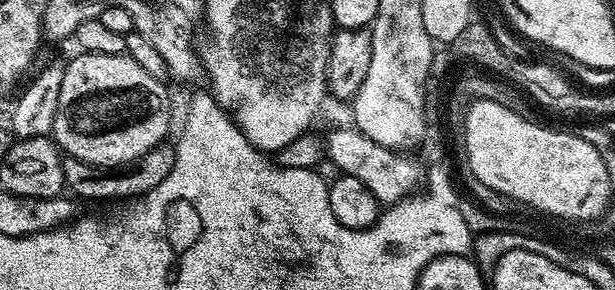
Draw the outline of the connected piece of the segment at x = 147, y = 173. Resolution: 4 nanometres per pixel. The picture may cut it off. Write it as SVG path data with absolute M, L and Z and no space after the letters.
M164 142L153 150L141 154L141 158L133 158L133 162L118 164L112 168L93 166L89 162L81 162L69 155L63 156L63 182L66 191L72 197L83 200L131 200L142 198L149 190L157 190L165 178L169 178L169 170L175 165L175 149Z

